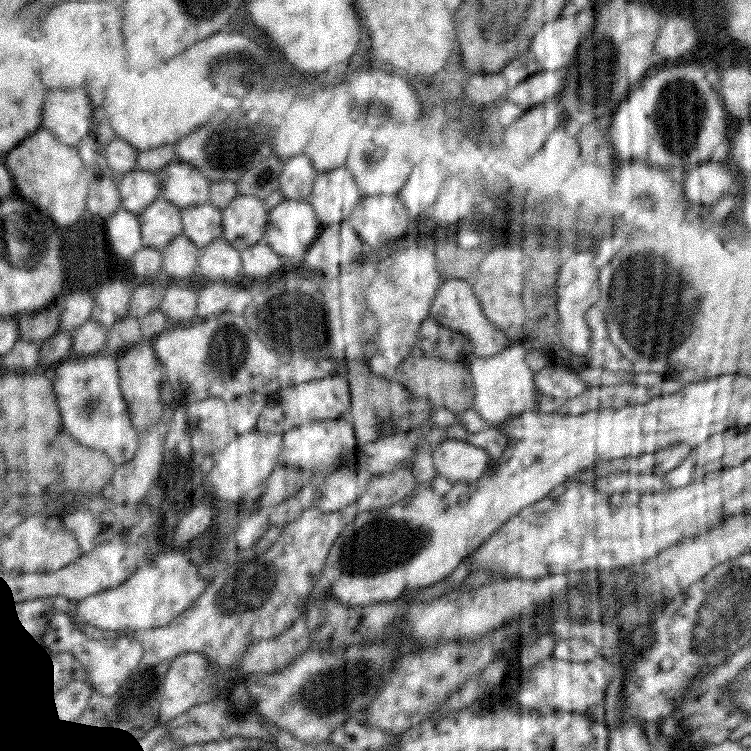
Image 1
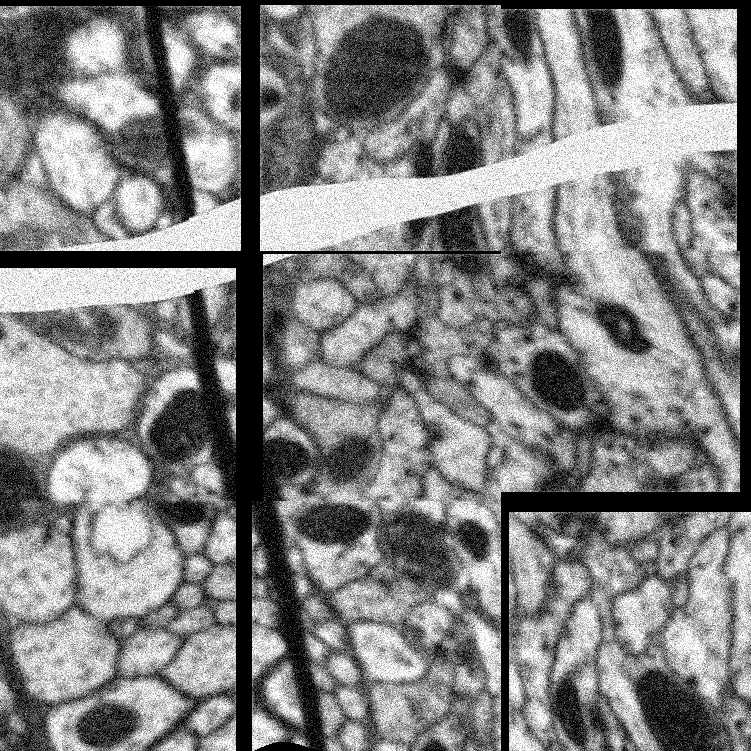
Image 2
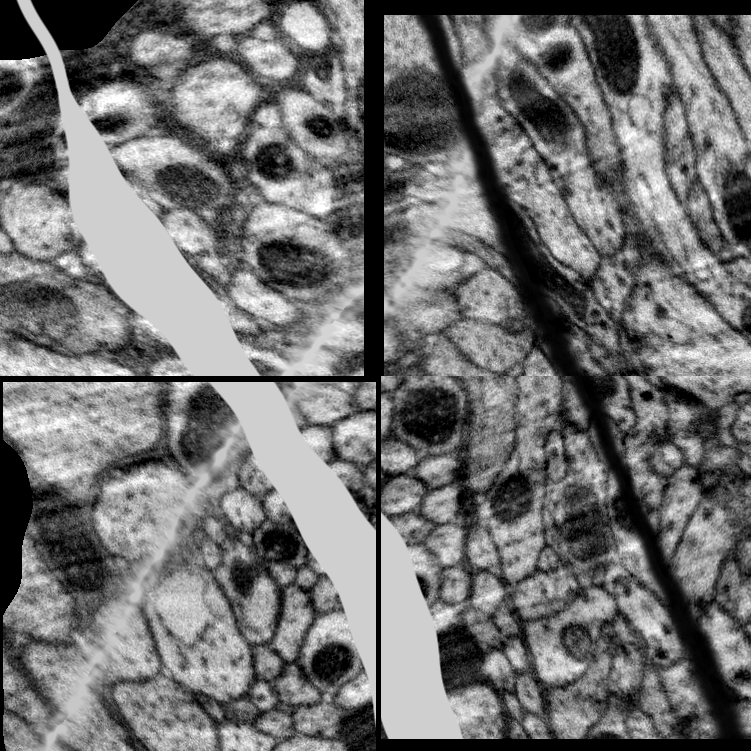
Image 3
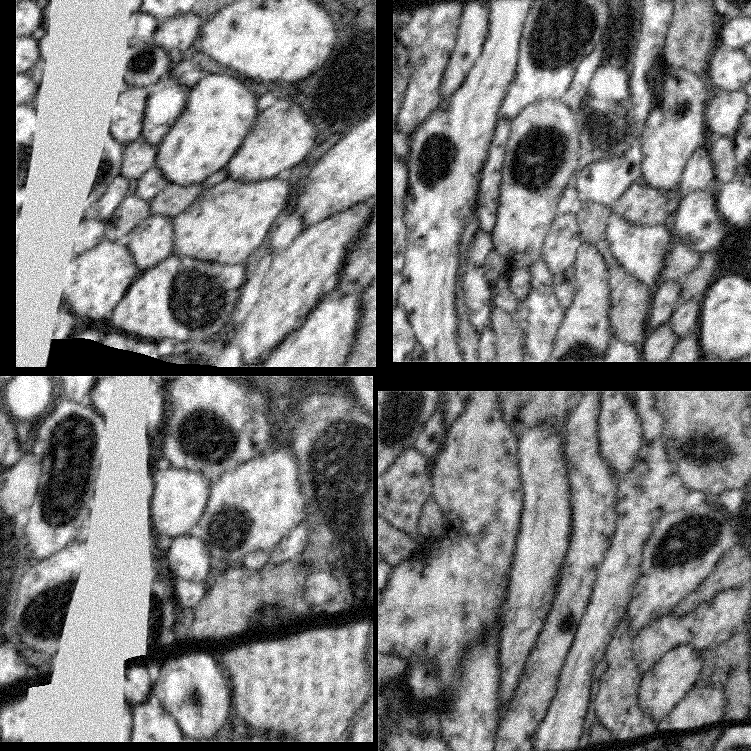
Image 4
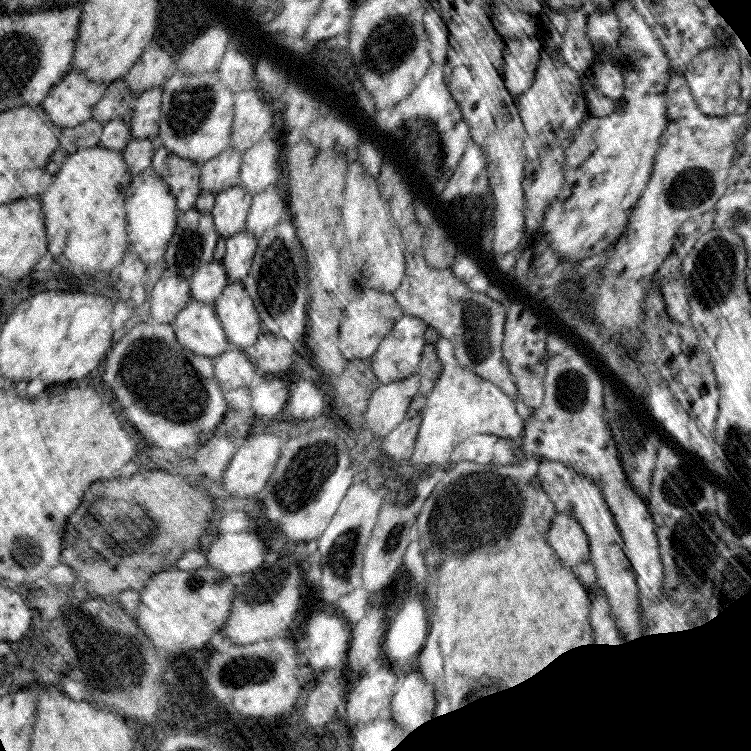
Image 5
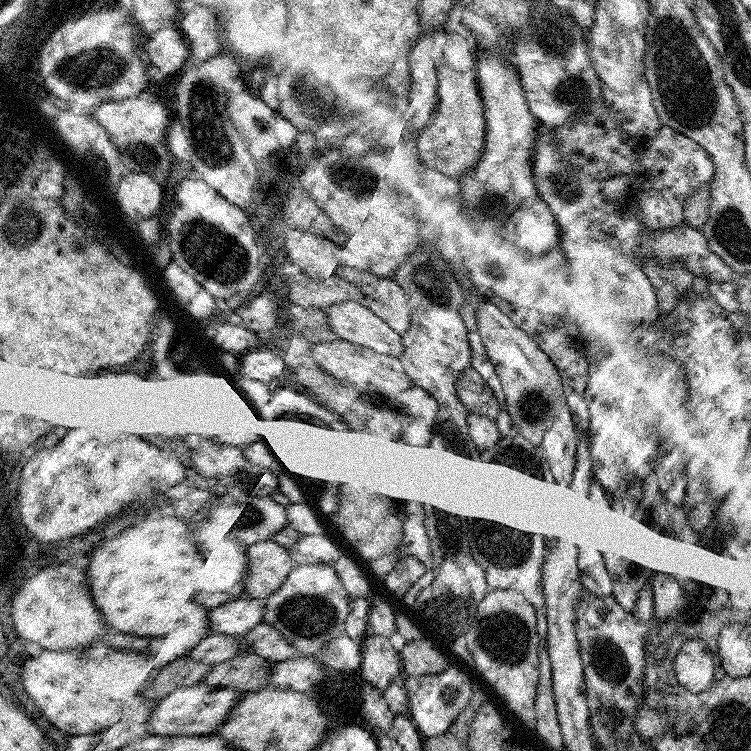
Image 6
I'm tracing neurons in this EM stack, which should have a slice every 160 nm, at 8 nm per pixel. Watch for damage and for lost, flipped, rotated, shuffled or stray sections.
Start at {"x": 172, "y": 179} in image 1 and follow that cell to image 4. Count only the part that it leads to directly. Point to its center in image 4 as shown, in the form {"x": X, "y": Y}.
{"x": 124, "y": 116}

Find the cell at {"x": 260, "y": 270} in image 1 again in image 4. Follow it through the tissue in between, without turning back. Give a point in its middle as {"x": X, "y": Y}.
{"x": 737, "y": 33}

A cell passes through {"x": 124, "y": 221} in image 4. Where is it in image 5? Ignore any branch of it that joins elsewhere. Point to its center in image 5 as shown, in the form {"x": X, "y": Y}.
{"x": 114, "y": 103}

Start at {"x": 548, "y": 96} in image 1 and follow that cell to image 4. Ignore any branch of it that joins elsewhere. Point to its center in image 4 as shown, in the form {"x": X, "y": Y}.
{"x": 190, "y": 559}

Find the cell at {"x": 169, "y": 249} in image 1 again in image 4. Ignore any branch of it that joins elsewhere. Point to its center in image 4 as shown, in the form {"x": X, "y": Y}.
{"x": 723, "y": 115}

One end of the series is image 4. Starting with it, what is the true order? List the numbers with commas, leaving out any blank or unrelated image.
4, 6, 5, 3, 2, 1

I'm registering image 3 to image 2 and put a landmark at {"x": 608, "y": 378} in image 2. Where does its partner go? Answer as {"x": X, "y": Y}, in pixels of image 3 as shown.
{"x": 658, "y": 356}

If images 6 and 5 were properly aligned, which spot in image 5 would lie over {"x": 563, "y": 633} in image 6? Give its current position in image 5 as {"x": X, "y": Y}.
{"x": 463, "y": 20}

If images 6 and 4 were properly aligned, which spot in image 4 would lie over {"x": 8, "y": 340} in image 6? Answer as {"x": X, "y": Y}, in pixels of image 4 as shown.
{"x": 358, "y": 684}

